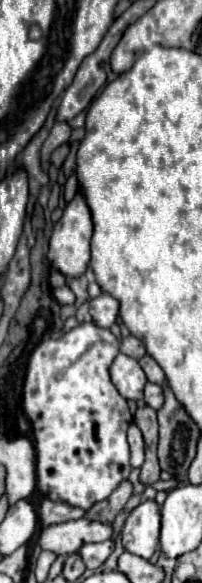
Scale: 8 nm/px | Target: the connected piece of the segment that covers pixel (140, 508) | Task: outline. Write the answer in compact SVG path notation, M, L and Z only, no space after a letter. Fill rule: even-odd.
M144 500L126 518L122 530L122 544L128 552L148 560L158 548L158 534L160 506L156 504L156 500Z

